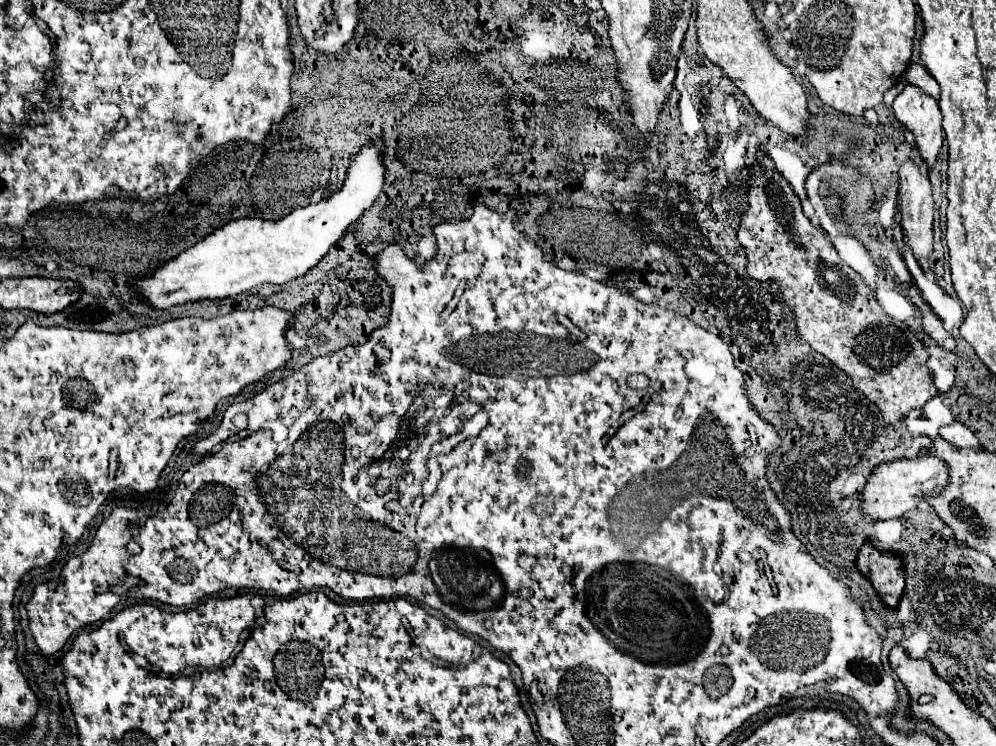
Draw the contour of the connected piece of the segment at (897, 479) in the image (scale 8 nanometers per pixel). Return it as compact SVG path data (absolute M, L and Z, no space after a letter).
M916 456L914 460L896 460L880 464L872 470L866 486L860 490L860 512L874 520L902 518L908 510L914 510L926 496L938 494L948 482L948 470L944 462L932 456Z

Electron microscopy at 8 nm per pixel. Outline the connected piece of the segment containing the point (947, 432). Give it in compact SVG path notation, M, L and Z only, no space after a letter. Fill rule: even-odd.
M952 422L952 424L940 426L938 434L940 434L946 442L950 442L950 444L954 444L954 446L980 448L980 442L978 442L976 434L974 434L970 428L966 428L964 424L960 424L960 422Z

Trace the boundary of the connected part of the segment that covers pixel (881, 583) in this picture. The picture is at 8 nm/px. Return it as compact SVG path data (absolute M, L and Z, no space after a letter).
M866 542L858 552L856 568L870 580L884 606L898 606L904 590L904 570L898 554L876 550L870 542Z

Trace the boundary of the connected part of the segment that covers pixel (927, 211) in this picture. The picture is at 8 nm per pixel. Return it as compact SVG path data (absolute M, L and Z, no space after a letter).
M908 160L900 168L900 186L908 186L898 210L900 226L906 232L906 244L914 258L930 258L932 254L932 222L934 222L934 202L930 180L920 174L920 168Z

